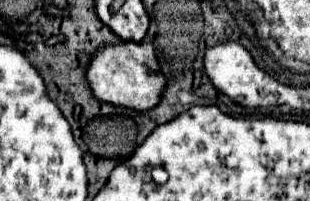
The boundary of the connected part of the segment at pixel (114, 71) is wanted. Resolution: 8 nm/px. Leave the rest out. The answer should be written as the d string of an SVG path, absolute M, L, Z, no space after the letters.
M121 42L115 46L103 46L95 52L87 80L93 94L113 106L131 108L135 112L145 112L161 102L161 92L165 90L165 76L161 76L155 46L151 42Z

